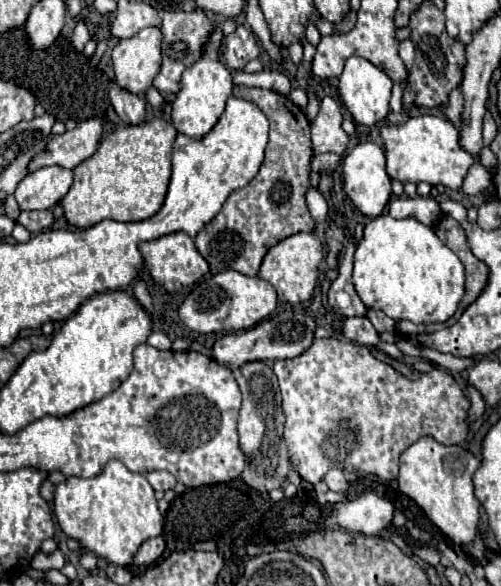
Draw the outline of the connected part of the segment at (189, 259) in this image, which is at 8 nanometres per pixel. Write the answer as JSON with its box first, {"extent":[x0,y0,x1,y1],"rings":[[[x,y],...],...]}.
{"extent":[139,232,209,292],"rings":[[[175,232],[175,234],[167,234],[167,236],[151,240],[151,242],[141,242],[139,250],[143,254],[145,268],[151,272],[153,280],[157,284],[161,284],[167,292],[181,292],[181,290],[189,288],[191,284],[195,284],[205,274],[209,274],[209,264],[197,252],[191,236],[187,236],[185,232]]]}

